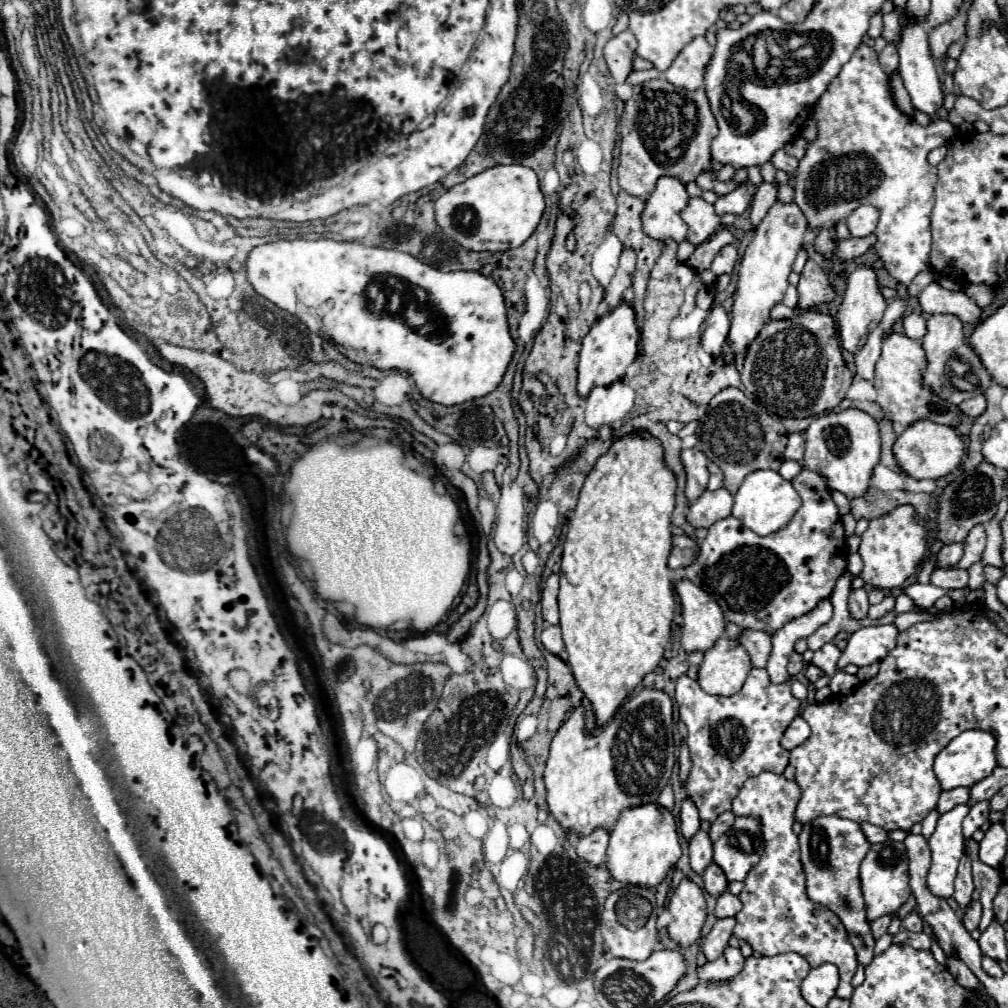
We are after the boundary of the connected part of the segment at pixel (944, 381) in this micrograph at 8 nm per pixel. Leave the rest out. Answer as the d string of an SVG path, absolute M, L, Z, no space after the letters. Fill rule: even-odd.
M932 314L926 318L926 334L922 338L922 348L926 352L926 366L922 370L922 384L928 386L934 394L938 394L942 400L946 400L948 404L960 404L962 400L966 398L972 398L976 396L978 392L984 392L988 386L990 386L990 378L988 378L988 372L984 370L984 366L980 366L980 360L976 358L976 352L966 344L966 336L964 336L964 330L962 330L962 322L958 316L954 314ZM950 358L958 358L960 362L968 364L970 370L976 374L978 378L978 390L974 392L960 392L952 386L950 382L950 376L946 372L946 362Z

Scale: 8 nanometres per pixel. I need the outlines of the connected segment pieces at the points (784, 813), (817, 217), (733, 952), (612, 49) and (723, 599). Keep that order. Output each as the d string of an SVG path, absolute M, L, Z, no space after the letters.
M762 772L750 778L740 788L732 802L736 816L756 816L762 830L764 848L758 864L748 872L744 888L738 894L742 910L736 914L734 936L748 942L754 952L762 956L776 956L784 952L796 952L808 960L812 968L822 964L834 964L840 972L840 986L836 998L848 1000L852 996L852 976L858 968L856 952L848 942L848 932L836 914L826 906L812 902L806 896L806 876L800 864L798 836L792 832L794 810L800 800L800 786L782 774Z
M864 42L856 48L840 74L830 82L828 90L818 98L812 118L816 120L818 136L808 142L806 154L798 164L794 178L794 202L804 212L812 230L836 226L840 220L846 220L860 204L878 208L880 222L874 232L876 242L872 248L884 262L888 274L892 274L907 290L914 276L928 268L930 258L930 216L934 206L936 166L928 164L926 156L932 148L944 146L948 140L952 140L958 130L942 118L936 118L930 126L920 126L908 114L900 112L890 92L890 76L880 68L876 50Z
M726 948L724 954L714 960L698 966L698 978L704 982L724 982L736 976L744 966L744 956L738 948Z
M630 30L612 36L604 46L604 60L608 64L614 82L618 84L626 82L626 76L632 72L630 60L634 58L634 50L636 50L636 38L632 38Z
M802 468L792 484L802 498L802 506L794 514L792 522L784 526L784 530L778 530L768 538L760 538L758 534L752 534L752 530L748 530L738 518L728 516L708 528L708 536L700 544L698 558L684 568L686 578L718 602L726 620L738 624L740 628L762 630L770 636L790 620L812 610L820 600L828 598L838 576L846 570L846 536L838 516L838 508L826 488L824 478L820 478L820 474L816 472Z

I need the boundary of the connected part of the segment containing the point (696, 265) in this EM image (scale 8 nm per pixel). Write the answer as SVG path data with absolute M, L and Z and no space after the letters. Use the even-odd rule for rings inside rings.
M722 230L718 234L714 234L708 242L704 244L698 244L694 254L688 258L688 266L696 272L702 272L702 270L708 270L710 264L712 264L712 258L720 252L722 246L726 246L728 242L734 242L734 234L730 230Z

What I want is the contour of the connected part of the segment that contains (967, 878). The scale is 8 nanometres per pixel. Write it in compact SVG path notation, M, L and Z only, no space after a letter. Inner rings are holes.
M964 852L964 856L960 858L956 880L954 880L954 898L960 904L960 914L964 912L964 906L968 906L968 902L972 902L972 898L970 898L972 892L974 892L974 884L972 884L972 872L970 872L970 856L966 856L966 852Z

